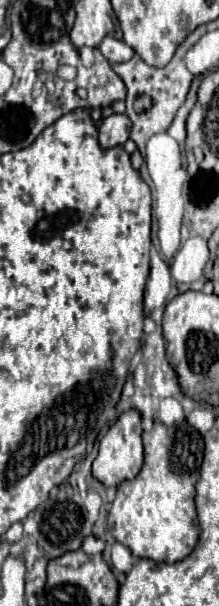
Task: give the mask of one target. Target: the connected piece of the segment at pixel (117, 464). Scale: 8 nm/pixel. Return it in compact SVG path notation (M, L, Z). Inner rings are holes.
M127 410L119 420L109 428L107 436L99 442L99 454L93 460L93 478L99 480L105 488L117 486L123 480L133 480L143 466L143 442L141 442L141 414L137 410Z

